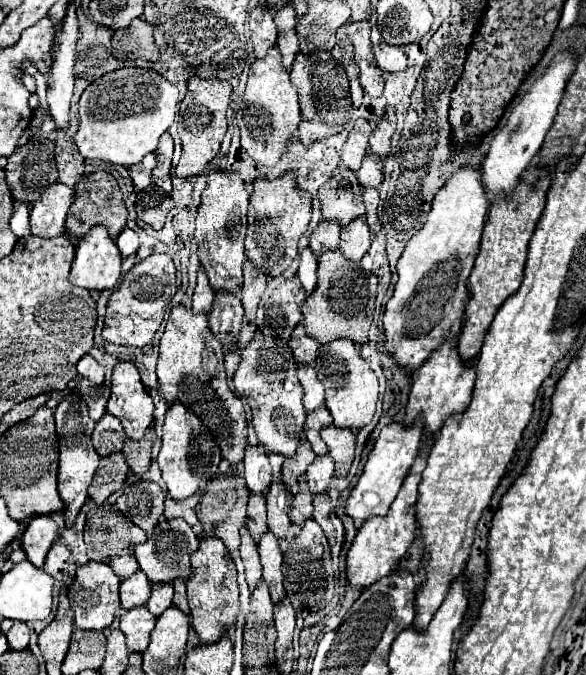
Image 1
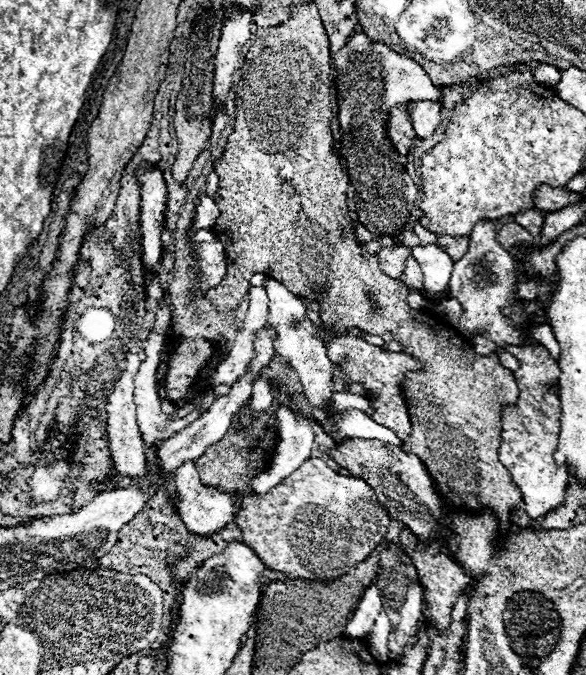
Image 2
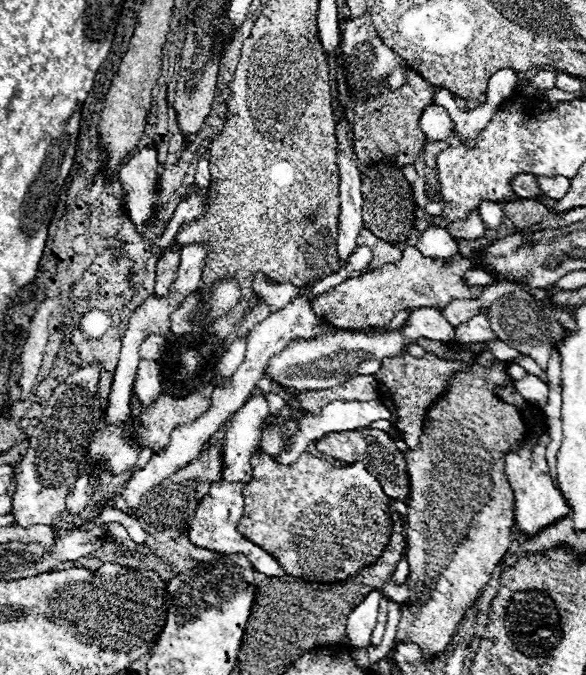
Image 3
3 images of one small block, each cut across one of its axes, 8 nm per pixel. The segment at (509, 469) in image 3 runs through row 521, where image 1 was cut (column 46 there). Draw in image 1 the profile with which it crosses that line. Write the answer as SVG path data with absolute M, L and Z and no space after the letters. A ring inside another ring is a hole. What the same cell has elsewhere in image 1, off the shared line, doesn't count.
M34 516L22 534L22 548L34 566L44 566L50 548L60 540L60 528L50 516Z

